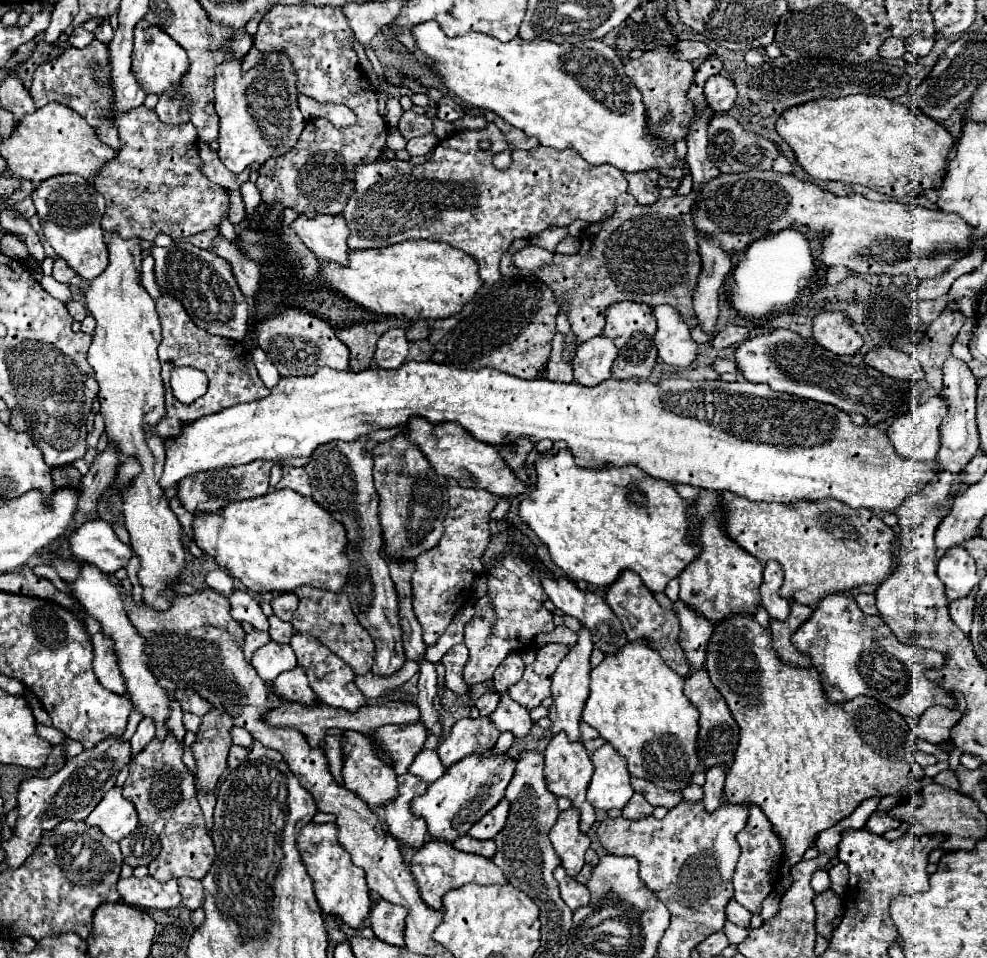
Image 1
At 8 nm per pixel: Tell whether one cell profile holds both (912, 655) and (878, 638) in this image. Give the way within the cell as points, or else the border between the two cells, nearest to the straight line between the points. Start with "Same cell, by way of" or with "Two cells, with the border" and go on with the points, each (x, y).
Same cell, by way of (895, 651)

